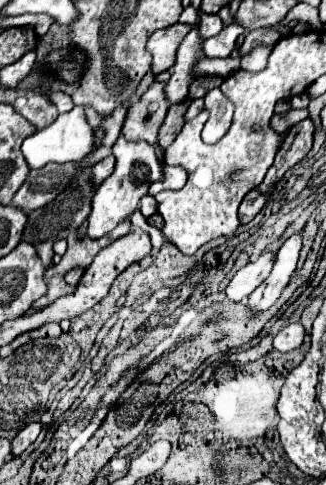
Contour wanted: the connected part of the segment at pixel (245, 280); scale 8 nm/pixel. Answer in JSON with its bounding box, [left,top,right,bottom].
[226,252,274,302]

